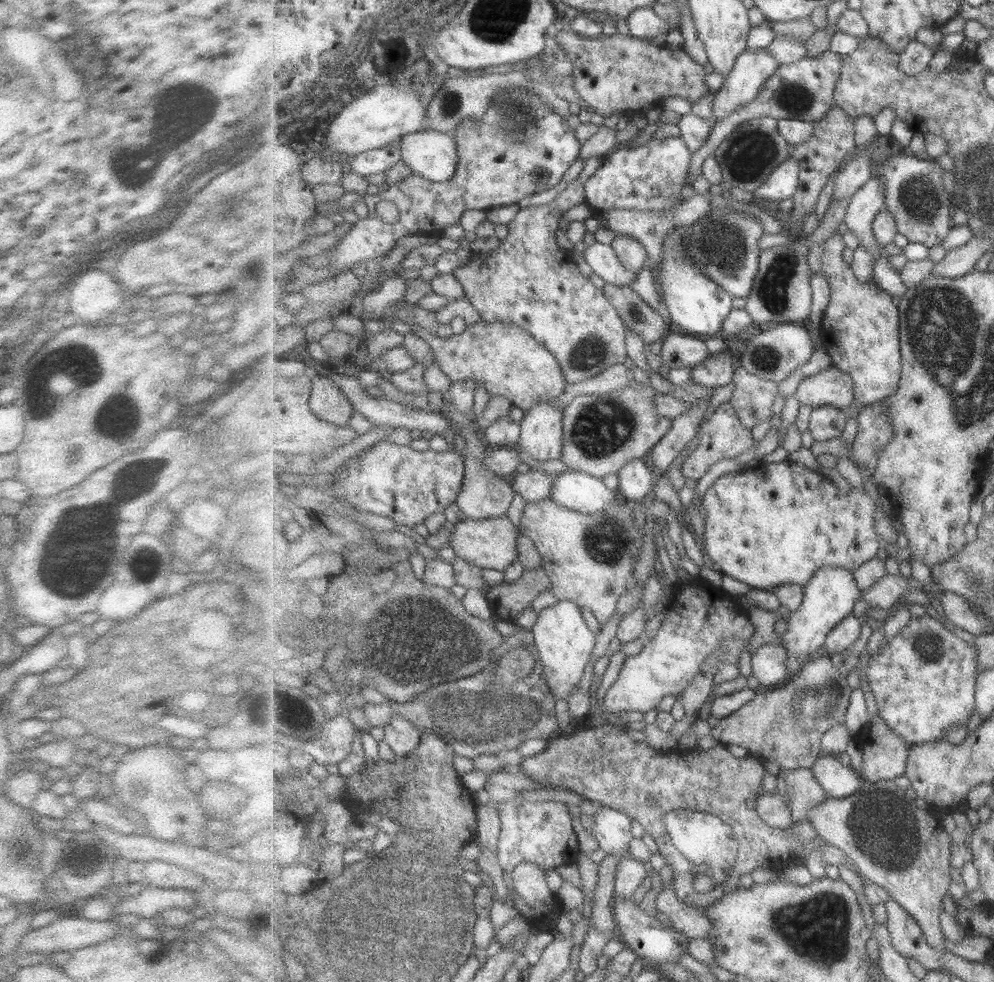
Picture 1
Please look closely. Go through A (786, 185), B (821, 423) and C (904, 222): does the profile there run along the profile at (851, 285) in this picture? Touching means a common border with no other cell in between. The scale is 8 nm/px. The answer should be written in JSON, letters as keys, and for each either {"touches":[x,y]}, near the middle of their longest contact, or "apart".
{"A":"apart","B":"apart","C":"apart"}

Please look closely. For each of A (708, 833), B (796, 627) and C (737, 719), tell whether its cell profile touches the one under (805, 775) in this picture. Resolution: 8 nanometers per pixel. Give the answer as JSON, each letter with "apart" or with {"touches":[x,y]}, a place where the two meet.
{"A":"apart","B":"apart","C":{"touches":[797,768]}}

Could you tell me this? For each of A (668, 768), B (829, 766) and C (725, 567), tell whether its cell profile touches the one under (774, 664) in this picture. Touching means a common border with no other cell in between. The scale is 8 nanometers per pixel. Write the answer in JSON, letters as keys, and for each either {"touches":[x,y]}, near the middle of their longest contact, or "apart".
{"A":"apart","B":"apart","C":"apart"}

